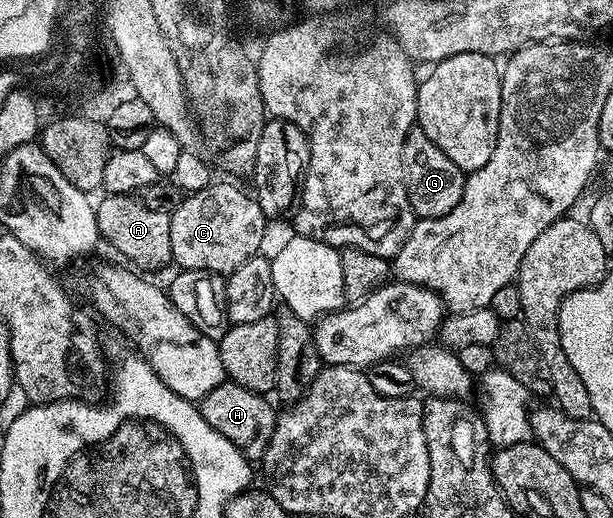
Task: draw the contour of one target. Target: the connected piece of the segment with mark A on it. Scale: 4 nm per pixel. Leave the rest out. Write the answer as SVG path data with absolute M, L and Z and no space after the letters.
M106 194L102 199L97 199L94 211L101 241L119 250L127 258L127 263L135 262L130 263L135 267L143 266L146 270L169 267L172 262L170 214L154 206L145 206L138 198L141 197L134 194Z

